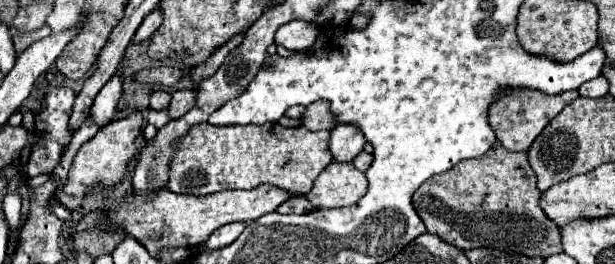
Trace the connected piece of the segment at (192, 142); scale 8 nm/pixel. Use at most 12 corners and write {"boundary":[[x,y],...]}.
{"boundary":[[214,126],[176,140],[166,188],[306,196],[328,130]]}

